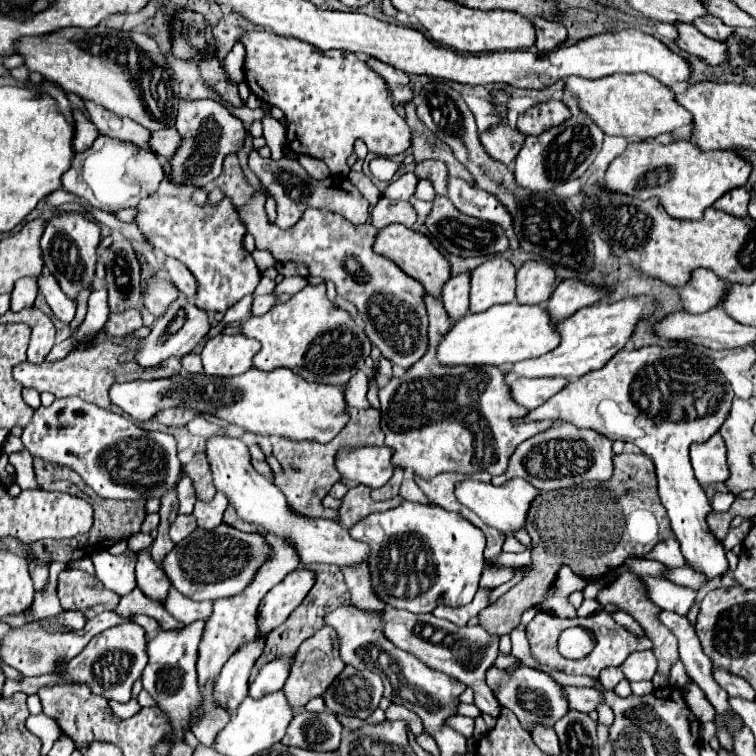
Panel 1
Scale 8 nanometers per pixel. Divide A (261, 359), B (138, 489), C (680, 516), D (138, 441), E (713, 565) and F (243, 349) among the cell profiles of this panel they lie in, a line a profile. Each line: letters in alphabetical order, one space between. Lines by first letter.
A
B D
C E
F

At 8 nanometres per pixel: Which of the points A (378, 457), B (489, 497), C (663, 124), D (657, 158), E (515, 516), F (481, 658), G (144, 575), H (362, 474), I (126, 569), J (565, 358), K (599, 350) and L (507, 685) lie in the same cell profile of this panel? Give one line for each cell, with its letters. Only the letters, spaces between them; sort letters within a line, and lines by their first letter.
A H
B E
C
D
F
G
I
J K
L

